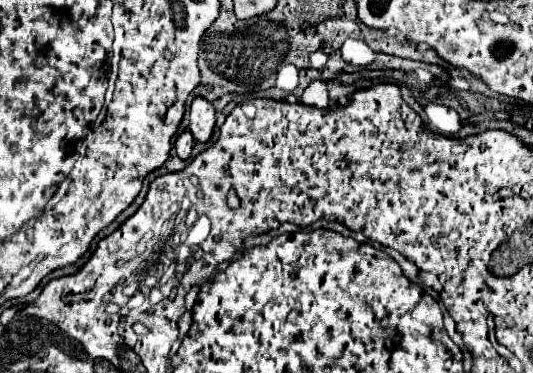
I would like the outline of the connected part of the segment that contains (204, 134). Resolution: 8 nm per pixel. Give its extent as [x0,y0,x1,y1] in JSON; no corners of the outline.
[188,97,216,143]

